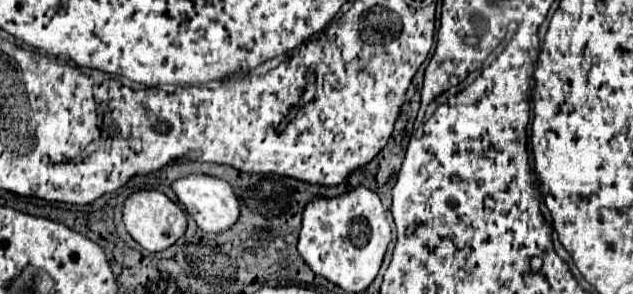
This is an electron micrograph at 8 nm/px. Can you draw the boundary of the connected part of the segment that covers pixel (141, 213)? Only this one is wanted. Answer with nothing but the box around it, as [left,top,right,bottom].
[123,188,187,252]

